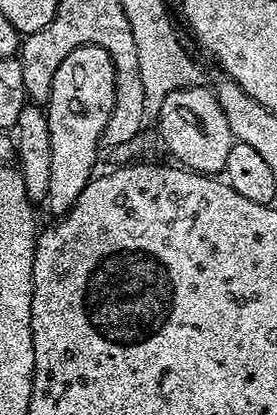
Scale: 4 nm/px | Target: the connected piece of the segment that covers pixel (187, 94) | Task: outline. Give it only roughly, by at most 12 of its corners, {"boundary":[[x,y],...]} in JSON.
{"boundary":[[212,88],[163,99],[161,141],[178,166],[221,175],[235,144]]}

